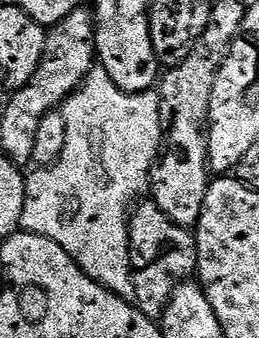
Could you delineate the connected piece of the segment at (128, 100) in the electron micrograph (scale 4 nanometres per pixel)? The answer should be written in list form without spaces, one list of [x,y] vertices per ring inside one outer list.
[[[96,67],[63,102],[61,112],[65,119],[65,147],[54,165],[36,168],[36,173],[28,174],[21,227],[28,233],[53,239],[82,267],[83,273],[118,297],[130,298],[132,268],[127,255],[129,210],[136,200],[134,197],[148,188],[151,164],[159,156],[163,144],[158,92],[121,91],[102,67]]]

